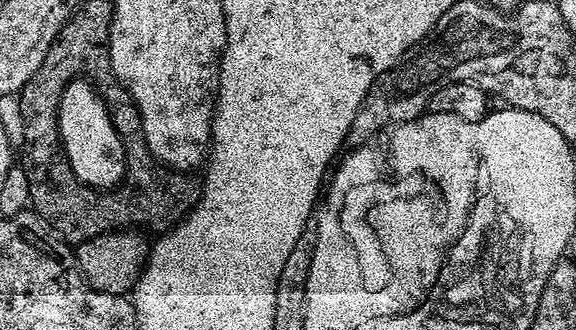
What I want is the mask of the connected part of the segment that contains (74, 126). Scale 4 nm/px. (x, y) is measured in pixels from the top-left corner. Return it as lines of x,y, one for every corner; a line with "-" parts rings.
75,79
63,91
60,107
56,110
56,127
60,131
62,150
66,152
75,178
83,186
102,190
111,182
119,182
127,176
126,149
122,146
122,137
105,103
86,81
89,80

